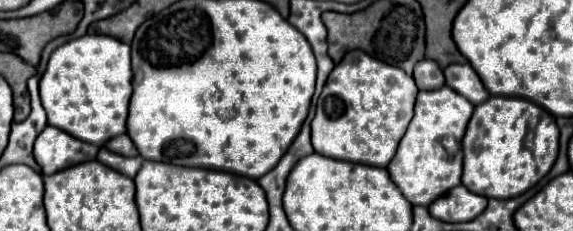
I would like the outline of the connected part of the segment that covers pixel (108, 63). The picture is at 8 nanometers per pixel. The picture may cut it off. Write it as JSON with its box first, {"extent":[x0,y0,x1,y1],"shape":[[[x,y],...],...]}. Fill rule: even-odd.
{"extent":[40,35,132,147],"shape":[[[84,35],[84,37],[78,37],[78,39],[72,39],[68,43],[64,43],[62,47],[54,49],[52,55],[50,55],[50,61],[48,61],[48,67],[46,67],[46,73],[42,75],[40,79],[40,99],[42,99],[42,105],[46,109],[46,115],[48,115],[48,125],[52,127],[58,127],[66,133],[70,133],[72,137],[76,139],[82,139],[82,141],[88,141],[88,143],[94,143],[98,147],[102,147],[108,139],[116,137],[116,135],[122,135],[126,133],[126,117],[128,117],[128,101],[130,101],[130,95],[132,95],[132,69],[130,69],[130,45],[114,39],[114,37],[108,37],[108,35]]]}

